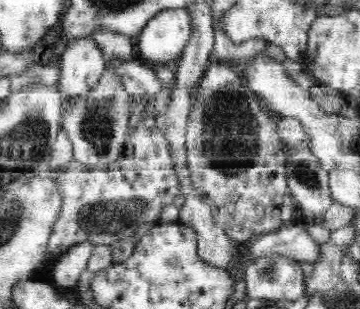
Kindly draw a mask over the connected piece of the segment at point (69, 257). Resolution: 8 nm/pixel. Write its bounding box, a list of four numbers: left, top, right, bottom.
[52,243,96,293]

